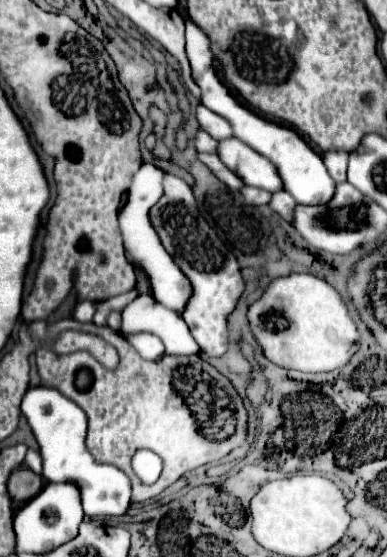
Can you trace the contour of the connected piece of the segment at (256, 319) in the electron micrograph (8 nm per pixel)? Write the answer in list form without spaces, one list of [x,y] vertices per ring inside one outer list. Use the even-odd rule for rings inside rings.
[[[312,274],[274,278],[264,294],[250,304],[246,318],[264,356],[282,368],[330,372],[344,366],[358,350],[358,328],[340,294],[328,282]]]

